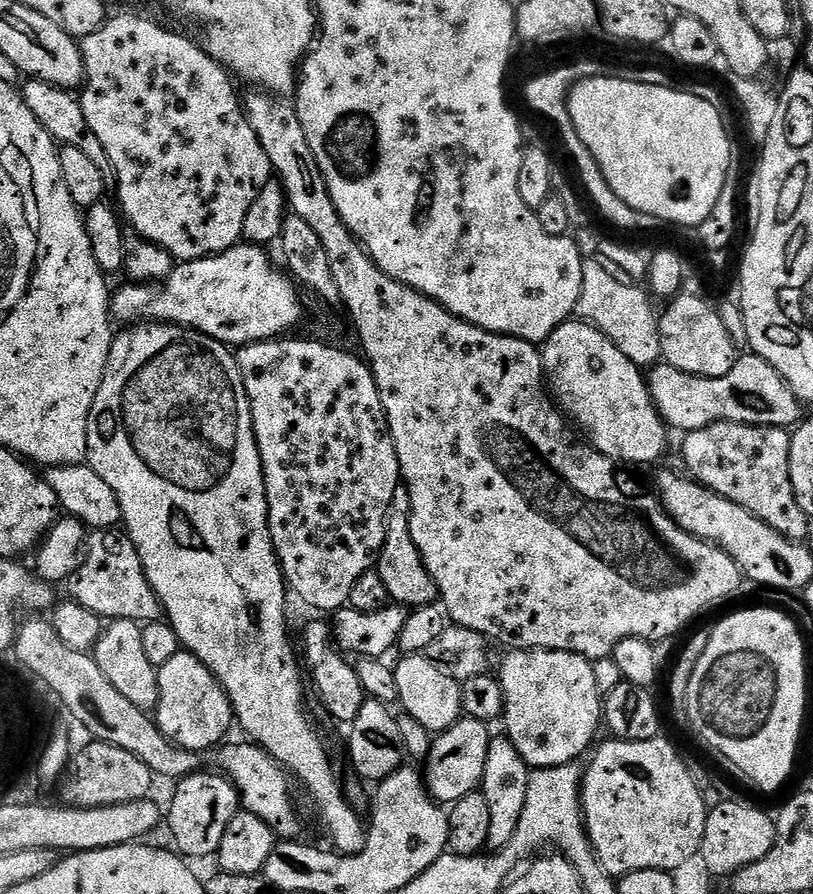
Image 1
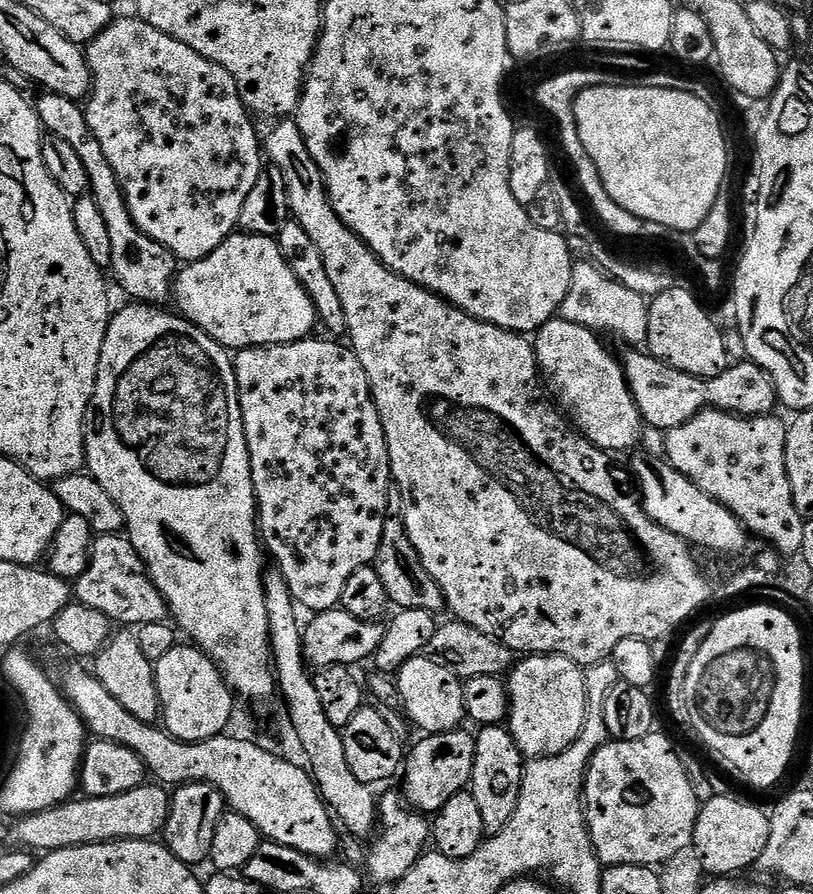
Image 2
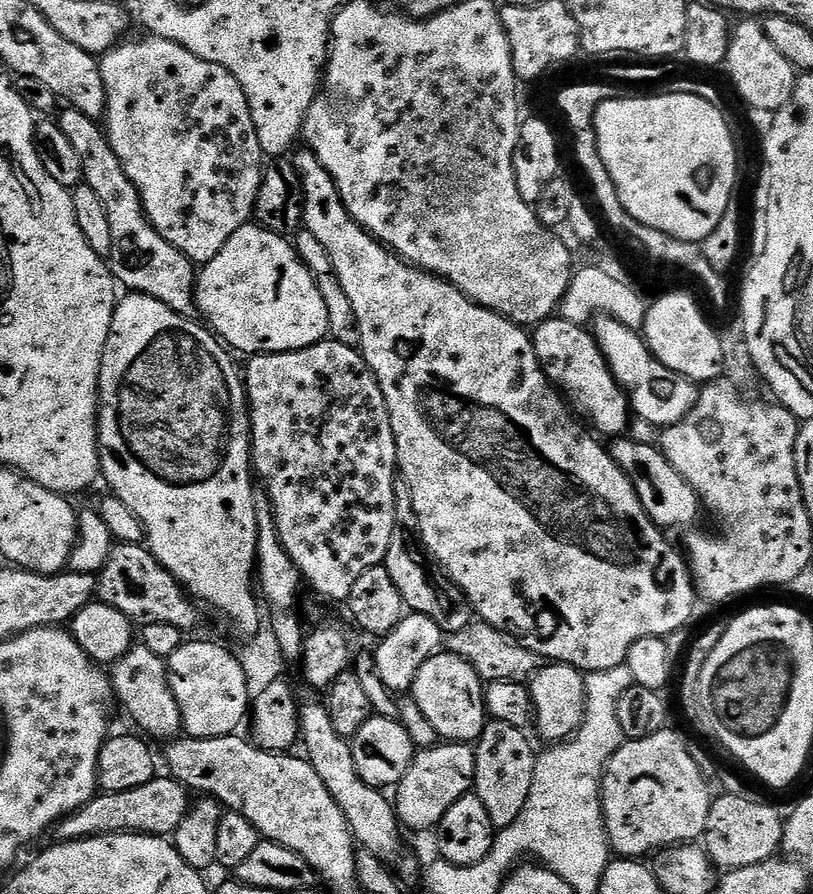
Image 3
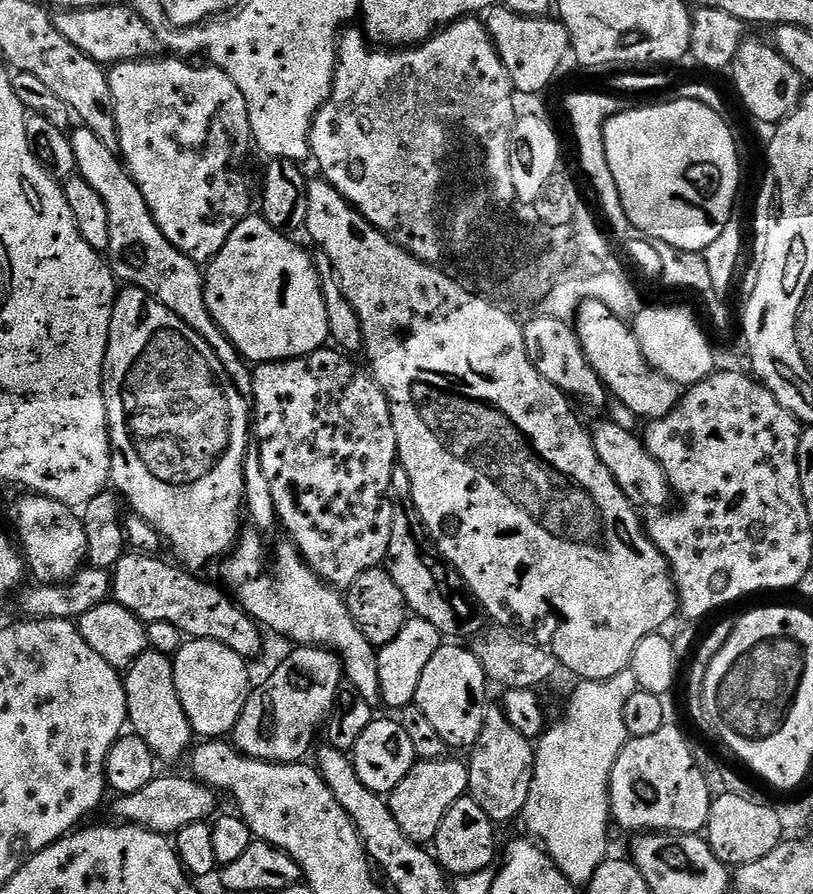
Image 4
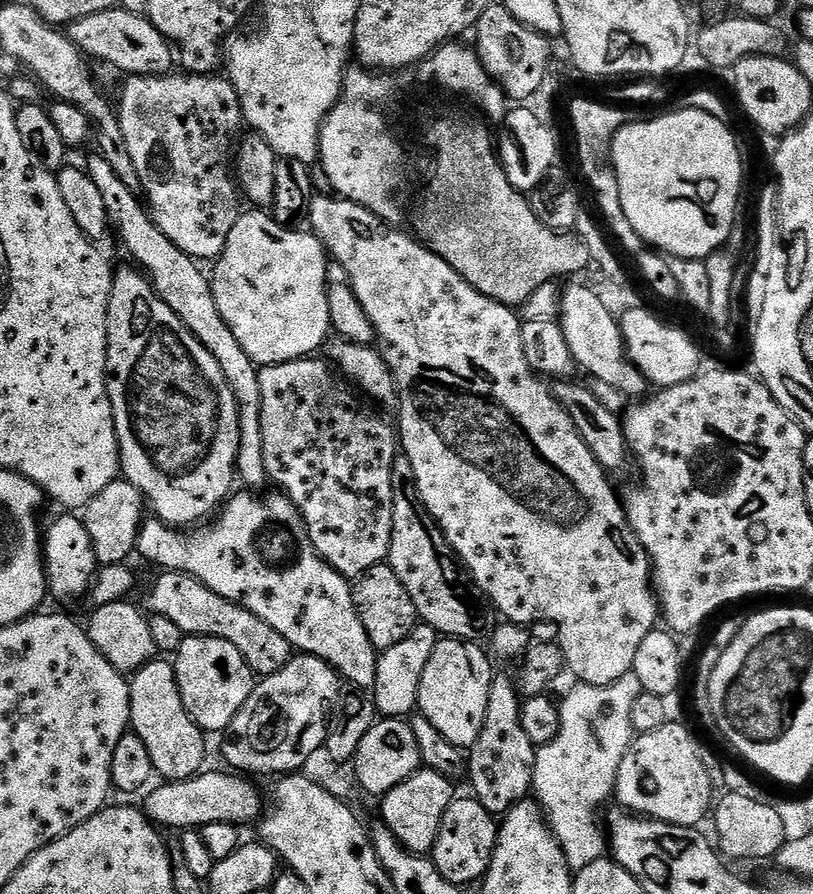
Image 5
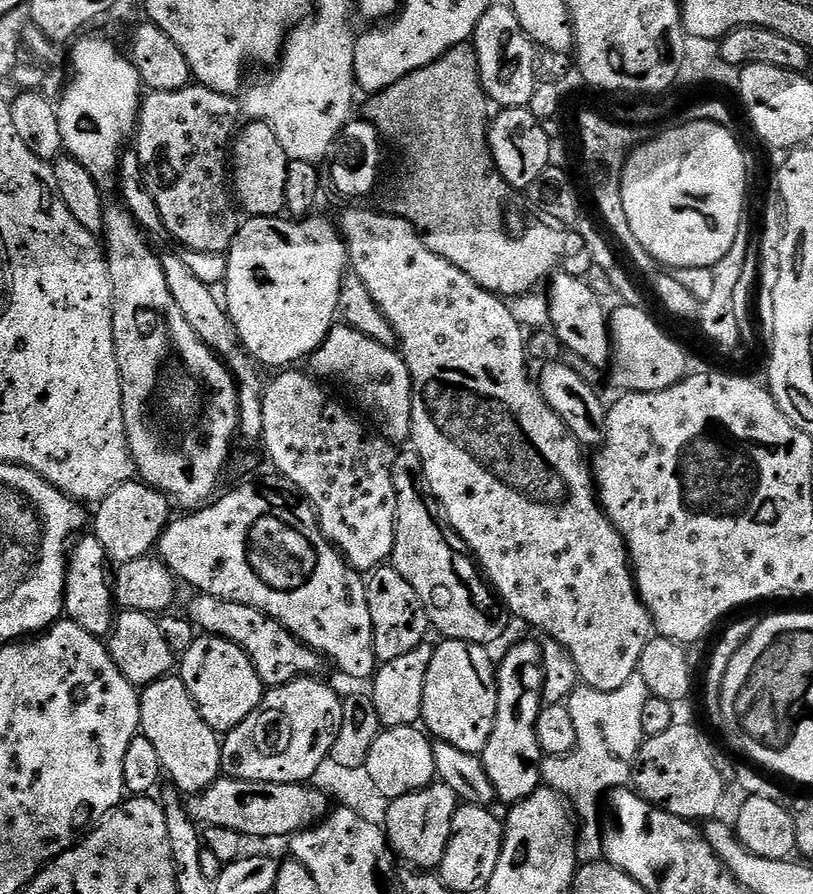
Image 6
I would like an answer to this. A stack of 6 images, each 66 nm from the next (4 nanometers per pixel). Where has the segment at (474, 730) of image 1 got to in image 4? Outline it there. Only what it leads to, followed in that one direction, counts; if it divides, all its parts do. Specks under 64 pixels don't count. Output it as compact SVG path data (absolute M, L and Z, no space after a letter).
M450 759L420 760L387 797L388 808L398 826L402 826L402 834L415 844L424 846L435 841L438 826L442 826L442 818L446 818L450 806L455 800L465 799L468 792L468 764L463 759Z

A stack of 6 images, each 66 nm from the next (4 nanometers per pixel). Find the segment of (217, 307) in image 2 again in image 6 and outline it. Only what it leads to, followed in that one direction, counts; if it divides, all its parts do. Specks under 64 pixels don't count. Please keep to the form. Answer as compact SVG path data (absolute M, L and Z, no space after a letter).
M316 215L307 218L253 216L237 227L232 245L228 247L228 269L222 279L222 303L236 327L242 348L260 364L292 366L303 356L304 359L311 357L328 335L328 329L333 327L340 281L349 267L348 252L337 225Z

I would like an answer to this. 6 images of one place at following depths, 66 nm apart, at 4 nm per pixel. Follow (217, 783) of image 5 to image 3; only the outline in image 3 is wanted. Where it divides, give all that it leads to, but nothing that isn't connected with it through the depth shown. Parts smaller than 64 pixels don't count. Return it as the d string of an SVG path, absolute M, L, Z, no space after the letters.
M157 778L146 782L146 786L138 786L134 790L126 790L125 792L104 792L103 794L97 794L92 797L90 802L86 802L82 807L76 812L72 812L69 816L65 816L59 824L55 825L54 832L57 832L59 839L61 841L66 840L85 840L91 836L112 836L116 832L141 832L143 836L163 836L165 838L171 837L177 826L182 822L184 816L187 815L190 809L190 797L189 789L182 787L177 780L171 778Z

